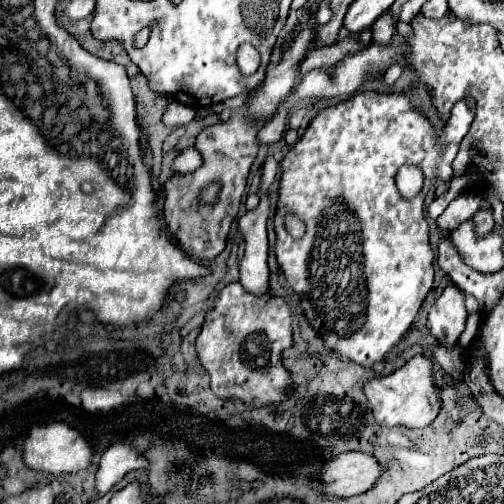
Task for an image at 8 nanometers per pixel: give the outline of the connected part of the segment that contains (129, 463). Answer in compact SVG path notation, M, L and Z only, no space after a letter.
M117 442L109 446L99 462L99 470L95 474L95 492L97 496L107 494L115 484L119 484L125 474L131 470L141 470L147 466L141 450L131 442Z

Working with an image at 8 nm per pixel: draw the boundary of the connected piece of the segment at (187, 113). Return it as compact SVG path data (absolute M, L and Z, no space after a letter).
M171 102L167 106L167 116L163 116L163 120L165 120L165 124L169 128L187 126L193 118L195 118L195 108L185 106L185 104L179 104L179 102Z

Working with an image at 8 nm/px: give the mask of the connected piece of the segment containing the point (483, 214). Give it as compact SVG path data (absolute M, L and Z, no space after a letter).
M477 210L477 214L471 220L475 222L477 236L485 236L495 228L495 220L493 220L493 212L491 210Z

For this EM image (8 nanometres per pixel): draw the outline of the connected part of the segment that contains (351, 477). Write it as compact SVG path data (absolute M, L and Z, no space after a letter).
M347 452L327 460L319 472L321 494L331 498L347 498L363 494L379 478L381 468L373 456L363 452Z

